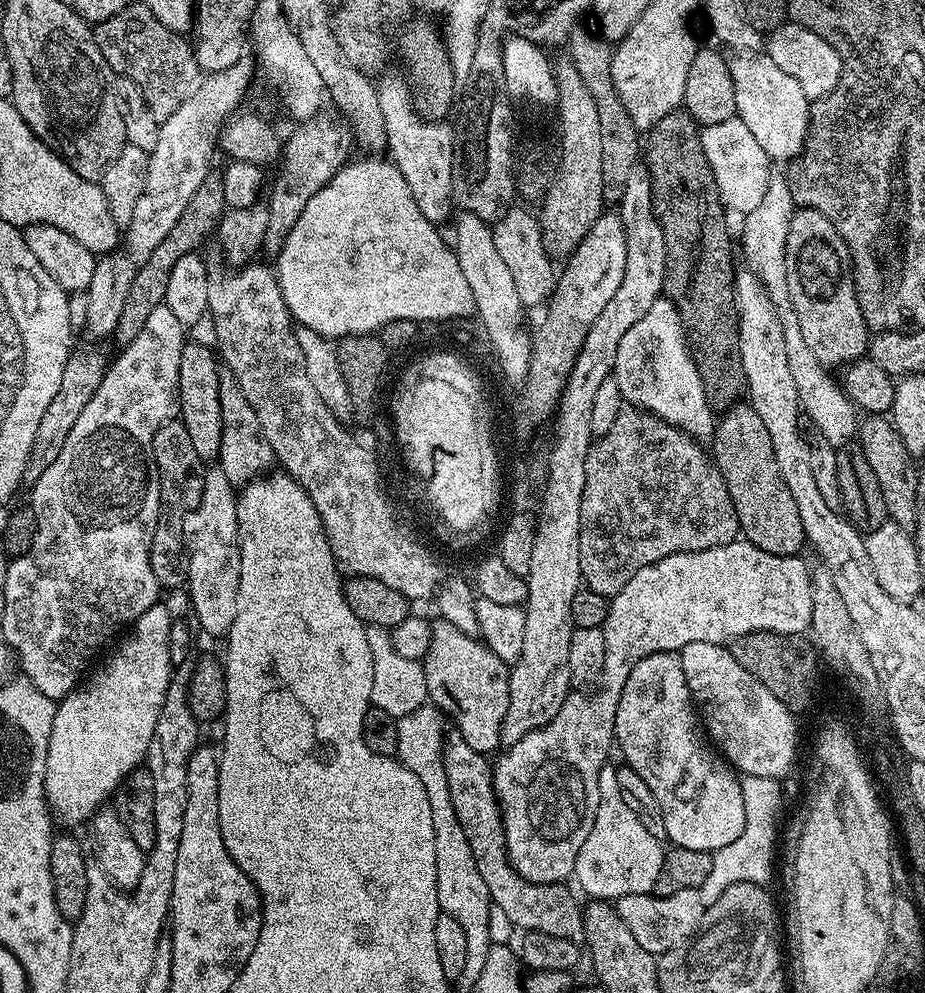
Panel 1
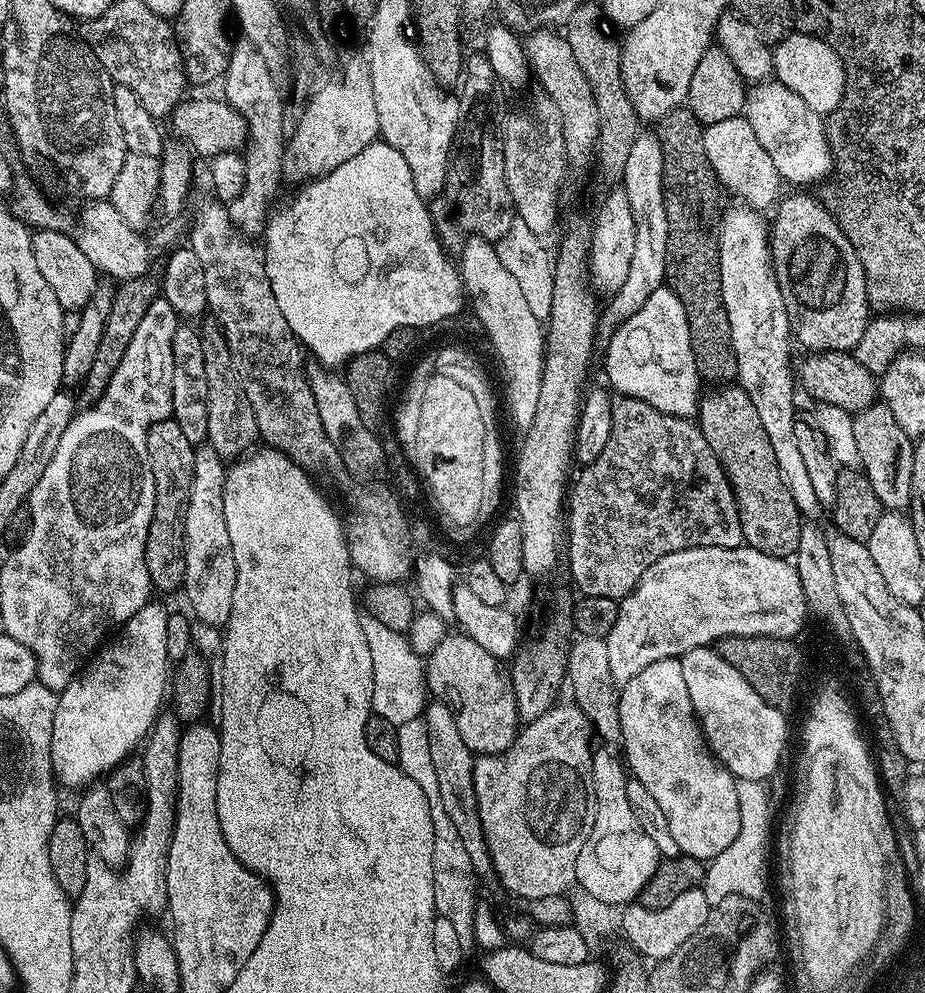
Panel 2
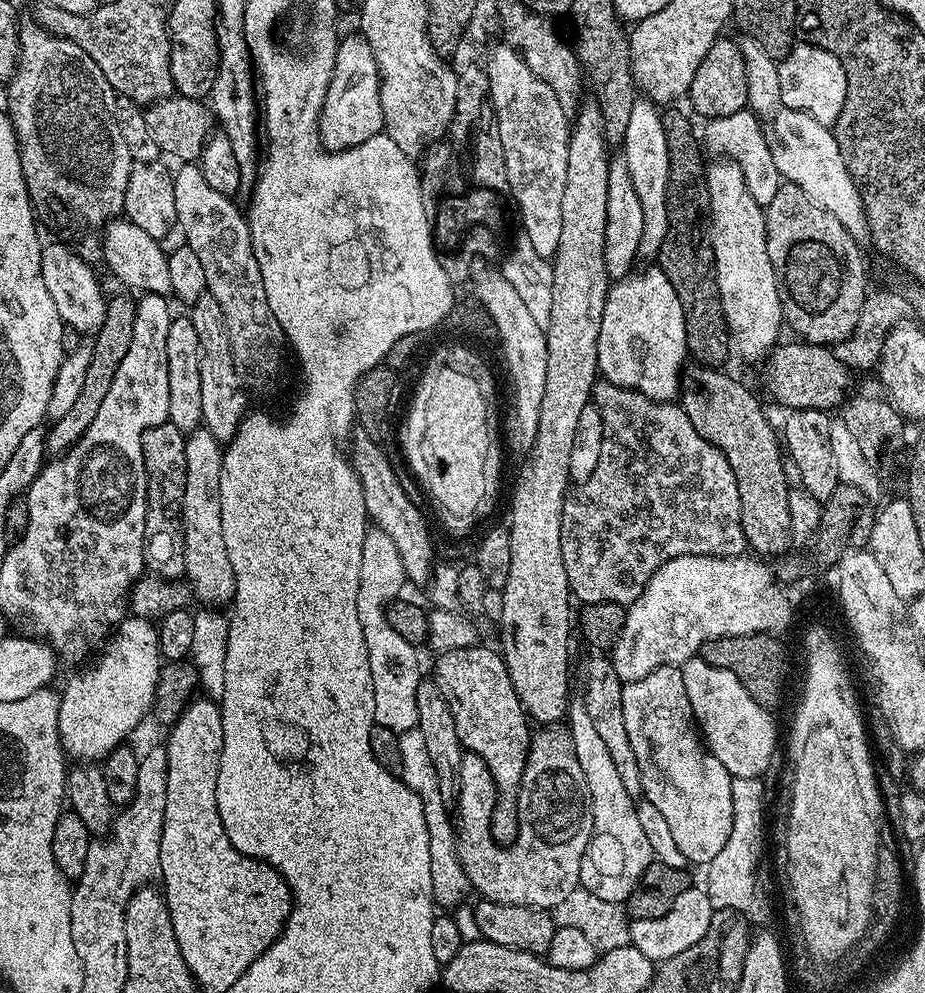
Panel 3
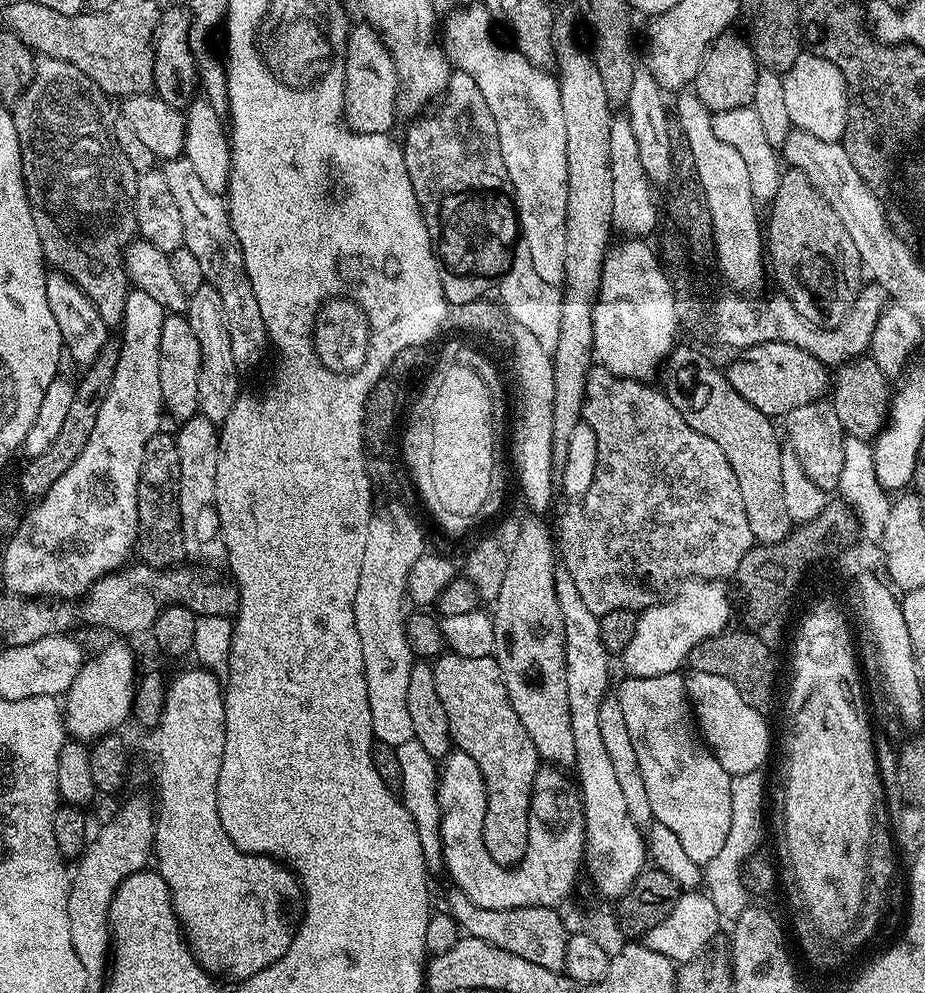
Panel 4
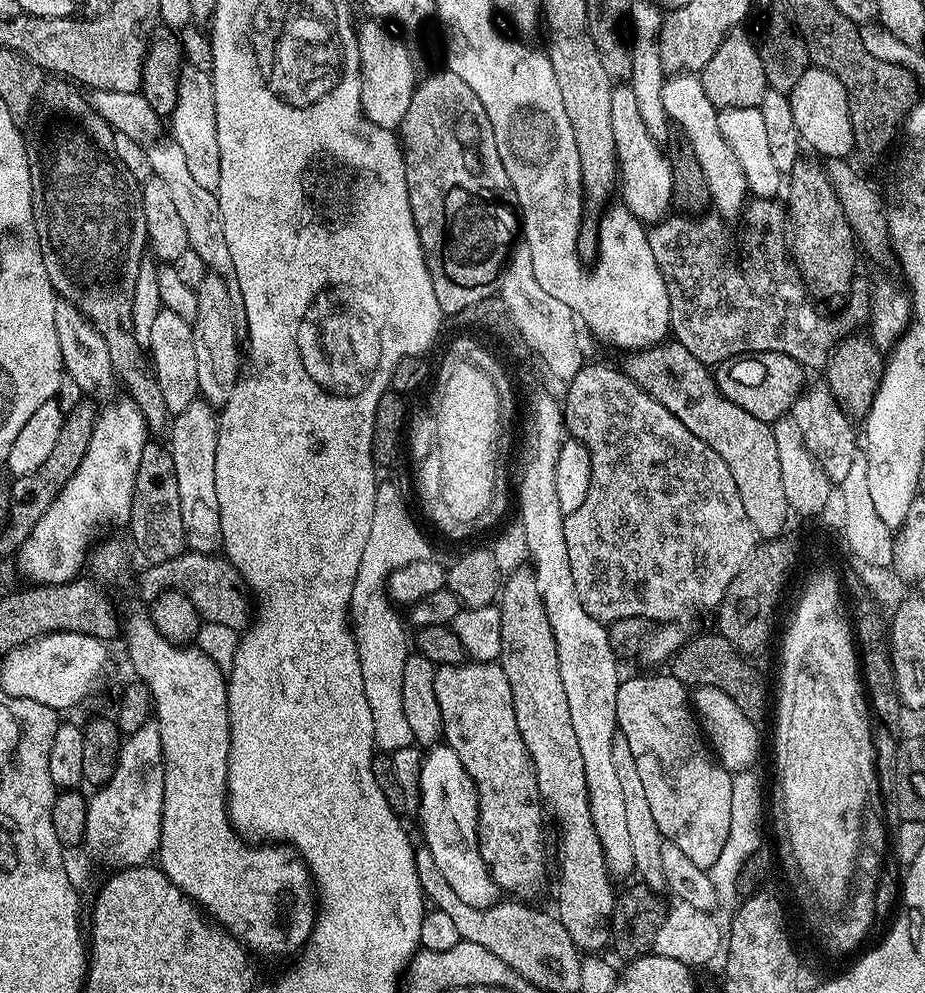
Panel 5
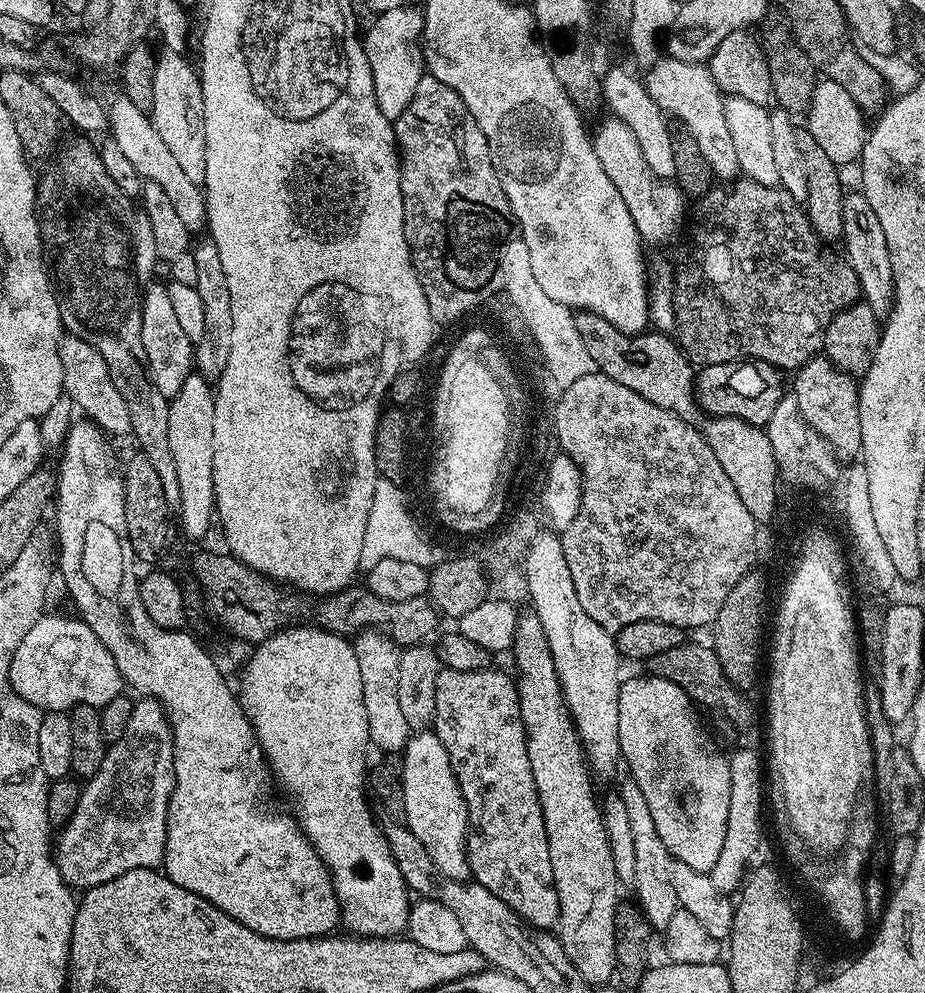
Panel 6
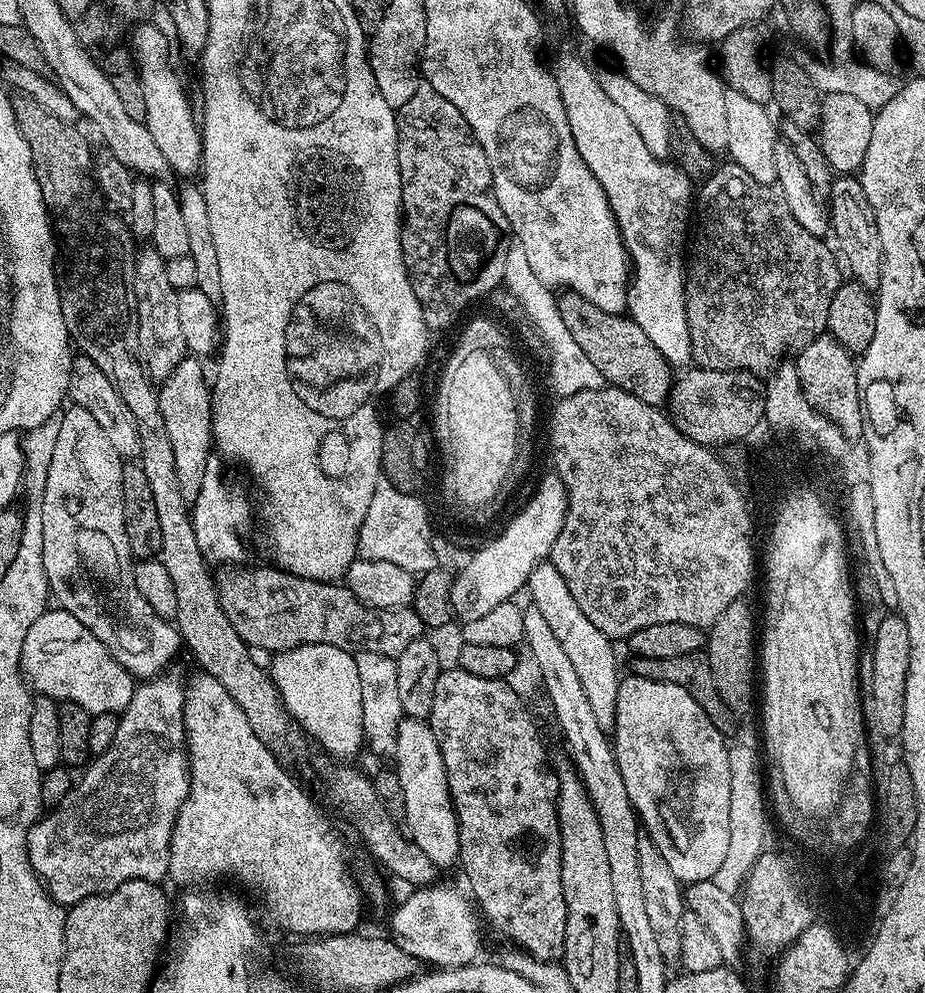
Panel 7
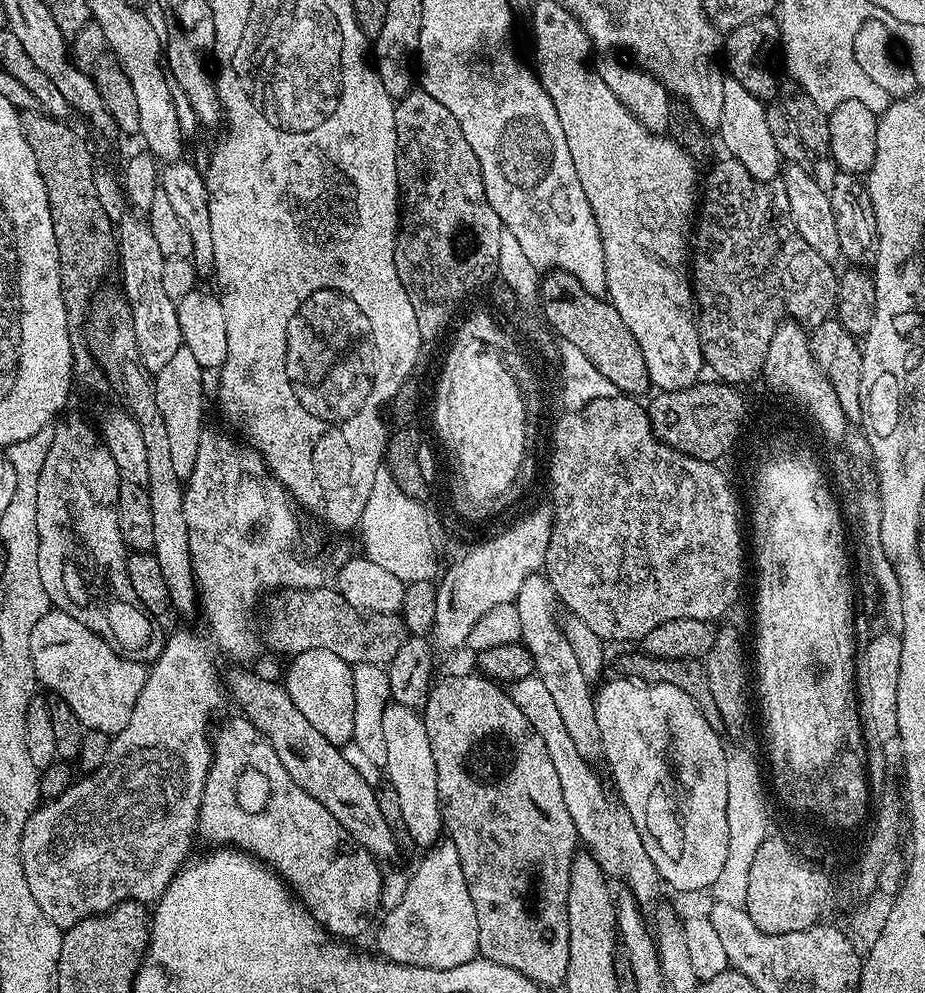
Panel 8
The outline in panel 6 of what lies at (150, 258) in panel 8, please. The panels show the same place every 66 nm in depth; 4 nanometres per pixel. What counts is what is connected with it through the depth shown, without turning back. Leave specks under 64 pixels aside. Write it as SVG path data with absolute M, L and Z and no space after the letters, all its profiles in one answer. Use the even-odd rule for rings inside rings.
M163 283L152 284L145 296L143 293L139 311L142 314L142 346L146 346L148 374L162 395L174 397L178 390L182 390L182 382L193 375L194 342L186 338L186 333L182 331L182 322L178 322L178 313L175 312L168 289Z

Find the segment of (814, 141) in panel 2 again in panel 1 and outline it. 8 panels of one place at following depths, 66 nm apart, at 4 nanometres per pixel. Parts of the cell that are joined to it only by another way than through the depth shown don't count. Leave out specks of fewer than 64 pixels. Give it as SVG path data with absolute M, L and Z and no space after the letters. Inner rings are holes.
M740 54L735 59L730 63L730 74L734 78L736 116L746 122L750 134L754 134L762 150L766 150L769 160L795 160L808 139L808 95L802 86L798 86L798 82L794 82L794 78L790 78L790 74L778 70L778 66L774 66L766 54Z

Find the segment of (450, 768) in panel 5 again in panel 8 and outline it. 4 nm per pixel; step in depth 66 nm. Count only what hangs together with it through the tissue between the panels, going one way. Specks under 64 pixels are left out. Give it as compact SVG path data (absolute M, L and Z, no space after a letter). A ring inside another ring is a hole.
M395 702L389 703L386 714L382 714L382 727L386 737L386 762L383 767L386 769L387 783L398 790L398 798L402 802L402 818L406 821L411 843L421 844L421 849L427 850L442 836L438 774L434 770L430 734L426 734L423 719L413 709Z

